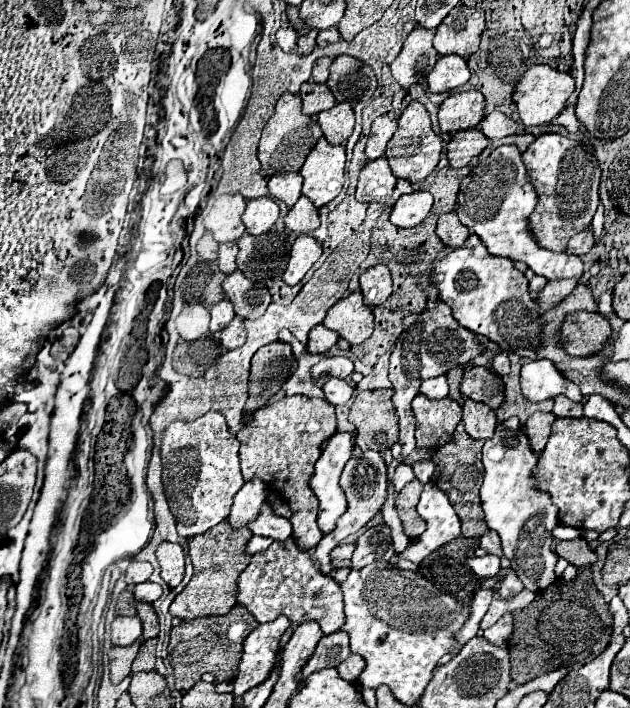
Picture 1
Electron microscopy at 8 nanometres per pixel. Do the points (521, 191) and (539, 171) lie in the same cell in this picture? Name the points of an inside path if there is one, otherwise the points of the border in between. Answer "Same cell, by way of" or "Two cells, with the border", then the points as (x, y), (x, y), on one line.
Two cells, with the border (521, 154), (531, 186), (534, 186), (538, 196), (537, 205), (530, 217), (528, 217), (527, 224), (530, 233), (540, 247), (559, 254), (566, 252)

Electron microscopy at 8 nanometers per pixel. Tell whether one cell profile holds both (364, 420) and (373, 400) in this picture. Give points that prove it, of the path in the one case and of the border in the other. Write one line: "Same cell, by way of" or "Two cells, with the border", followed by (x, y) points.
Same cell, by way of (370, 412)

